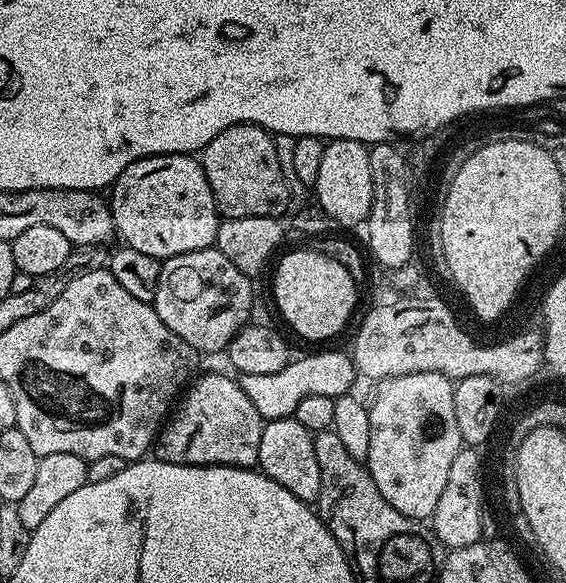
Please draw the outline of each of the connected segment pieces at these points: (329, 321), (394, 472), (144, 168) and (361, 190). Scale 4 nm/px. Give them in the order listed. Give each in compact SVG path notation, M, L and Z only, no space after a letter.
M319 250L313 252L288 252L279 257L276 281L272 292L284 320L300 336L308 340L328 340L344 328L344 323L356 308L357 281L350 278L346 266L338 266L334 258Z
M440 372L402 374L375 385L376 397L370 400L370 454L366 461L369 474L374 478L382 498L398 510L415 520L427 521L438 506L438 498L450 478L450 466L454 454L458 454L462 441L458 434L458 417L454 414L454 384Z
M188 154L174 156L147 156L122 170L122 174L111 185L110 207L116 223L116 230L127 247L142 250L161 262L178 254L190 254L194 250L211 248L216 242L216 231L221 222L221 215L216 210L214 194L210 182L206 182L204 167L199 159Z
M357 140L327 141L314 191L316 191L315 203L323 212L330 214L333 225L363 225L372 209L372 195L374 194L374 186L370 178L369 145Z

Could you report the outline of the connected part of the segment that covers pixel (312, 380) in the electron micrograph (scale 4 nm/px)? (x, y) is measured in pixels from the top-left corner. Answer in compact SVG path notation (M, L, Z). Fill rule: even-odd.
M312 352L309 356L289 359L287 366L278 370L278 374L243 374L239 377L242 390L246 390L246 398L254 402L254 410L266 422L281 420L295 413L298 402L310 394L326 394L330 397L344 395L358 380L355 364L351 355L344 352Z

